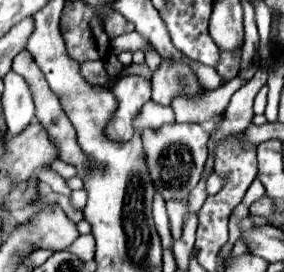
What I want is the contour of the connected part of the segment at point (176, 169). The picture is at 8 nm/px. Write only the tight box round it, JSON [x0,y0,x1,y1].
[142,124,210,200]

